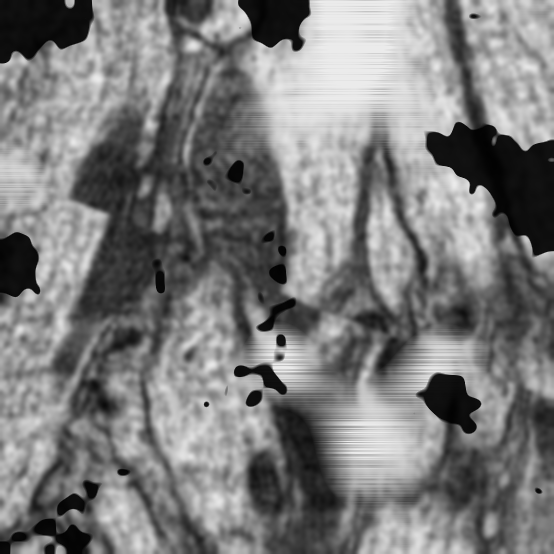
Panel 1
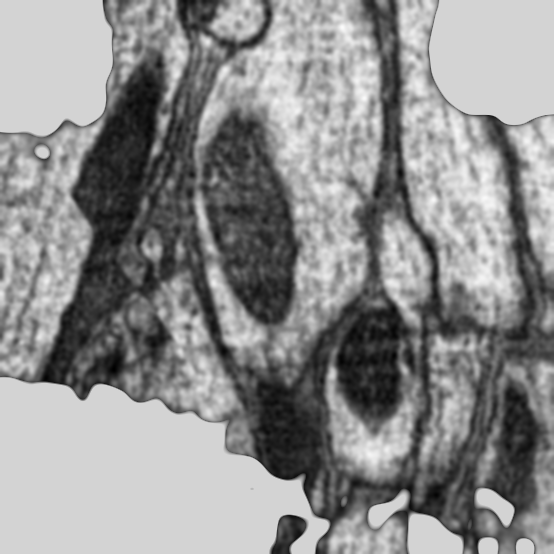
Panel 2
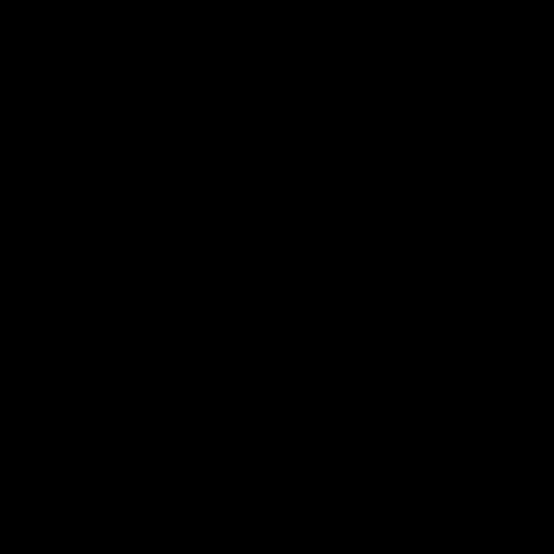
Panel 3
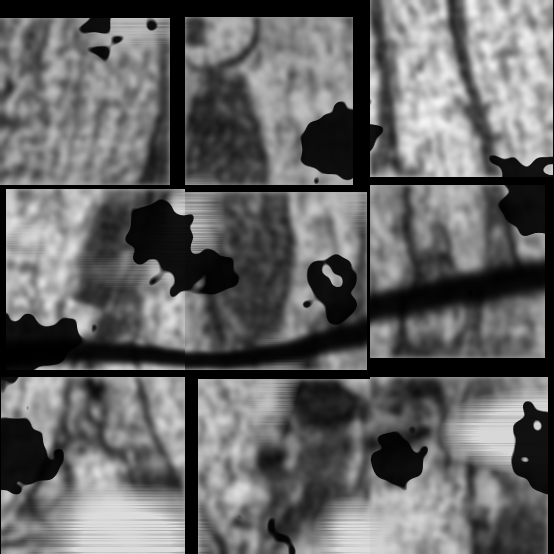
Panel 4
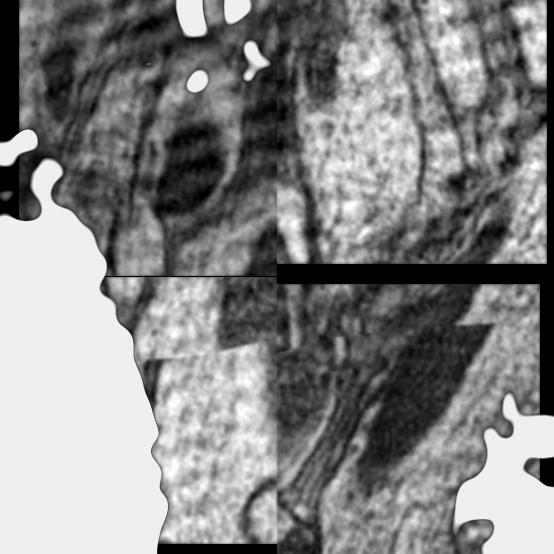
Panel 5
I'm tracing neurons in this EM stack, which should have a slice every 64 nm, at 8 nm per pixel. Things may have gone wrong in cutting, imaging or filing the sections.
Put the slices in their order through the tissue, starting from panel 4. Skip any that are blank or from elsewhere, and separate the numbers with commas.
4, 1, 5, 2

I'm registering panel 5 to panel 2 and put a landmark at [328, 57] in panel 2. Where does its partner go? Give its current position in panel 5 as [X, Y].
[198, 451]

